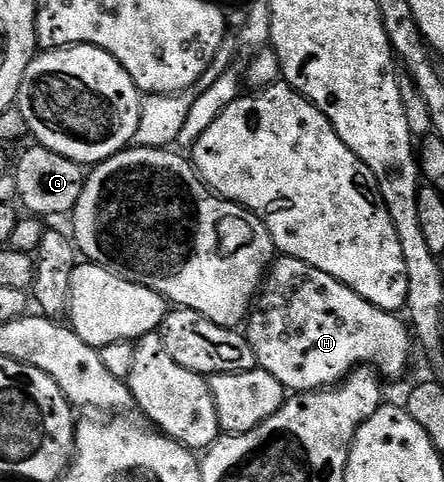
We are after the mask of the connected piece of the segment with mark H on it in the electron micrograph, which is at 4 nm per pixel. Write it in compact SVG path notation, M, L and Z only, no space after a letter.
M280 256L278 260L270 266L269 272L266 274L265 280L261 286L261 292L254 300L253 308L249 314L249 320L246 322L245 336L247 342L253 347L258 368L263 369L269 375L273 375L273 379L277 379L277 383L281 383L284 390L290 391L292 394L314 393L316 389L334 387L338 385L352 369L358 369L366 366L368 363L374 363L377 366L378 372L382 374L384 378L395 377L398 373L406 371L407 360L411 357L411 345L413 349L413 337L402 316L387 313L381 307L377 307L373 303L361 299L361 295L357 295L357 291L353 291L349 287L342 285L337 279L333 279L333 275L325 275L325 271L317 271L317 267L309 267L309 263L301 263L301 259L293 259L292 257L284 256Z

